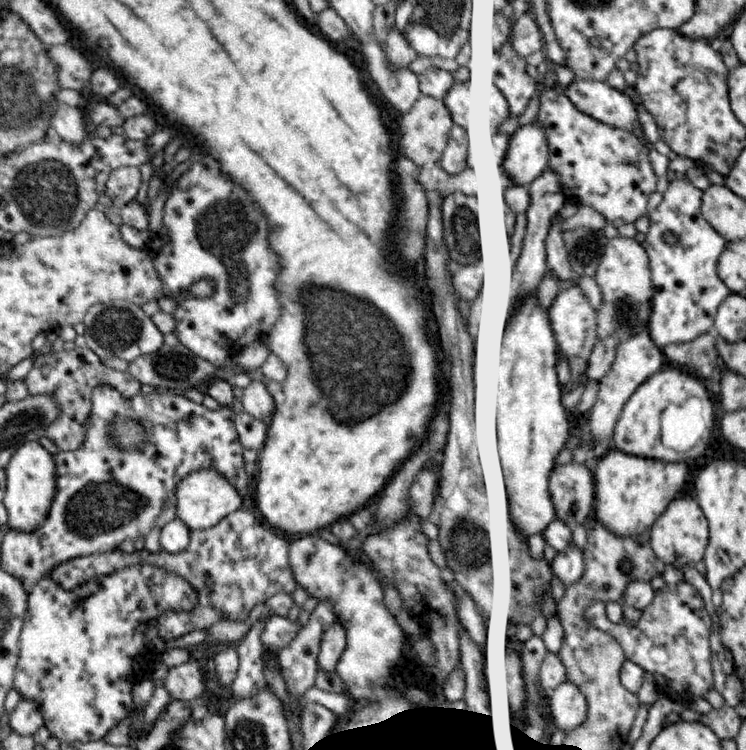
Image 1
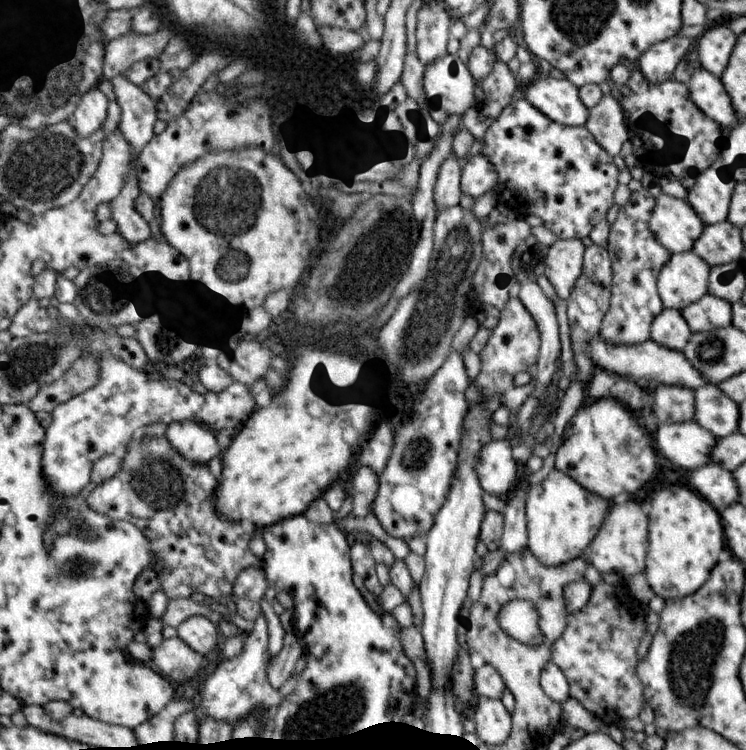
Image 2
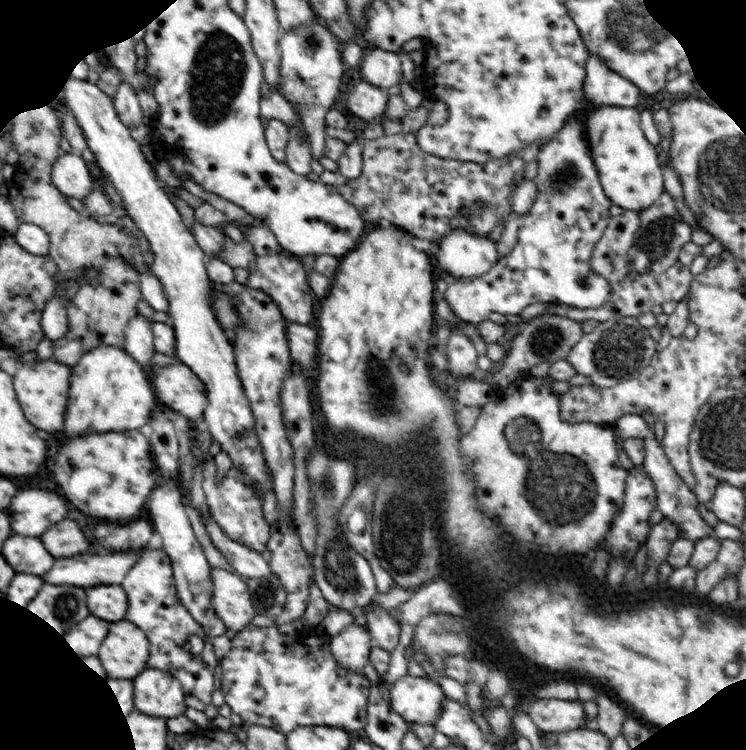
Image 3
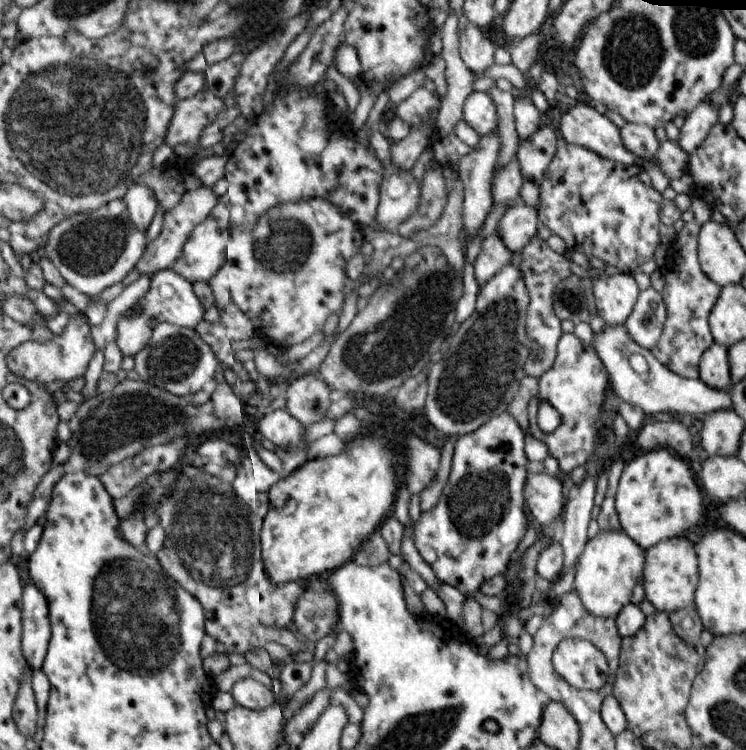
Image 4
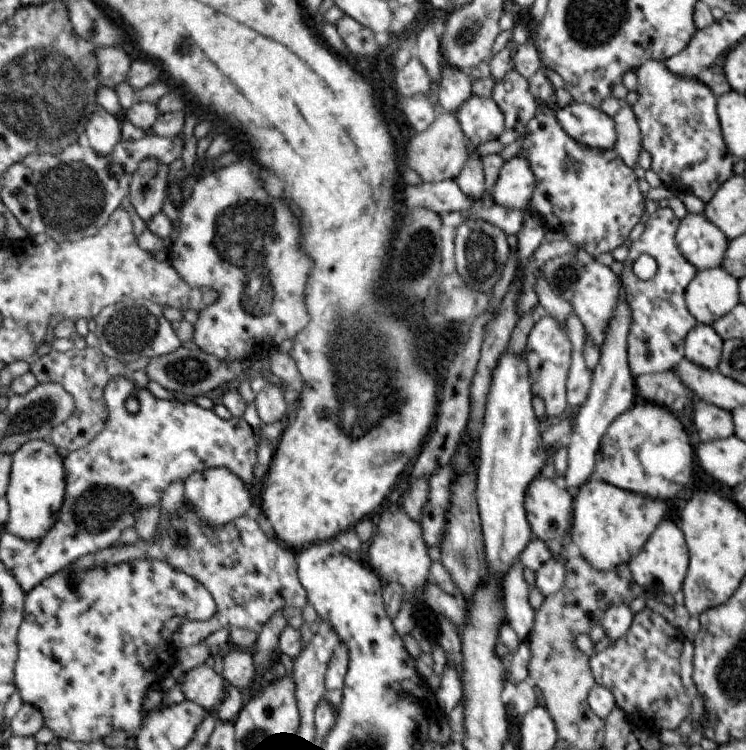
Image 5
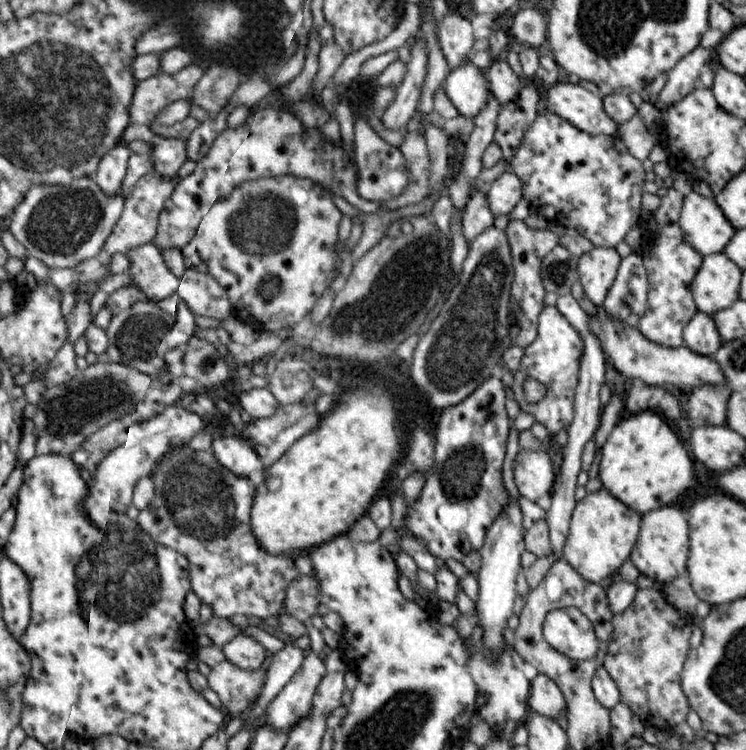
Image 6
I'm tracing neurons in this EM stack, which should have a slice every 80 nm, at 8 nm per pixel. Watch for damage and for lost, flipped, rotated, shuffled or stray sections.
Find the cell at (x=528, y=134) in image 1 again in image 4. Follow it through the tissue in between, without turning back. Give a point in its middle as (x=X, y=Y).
(x=518, y=225)

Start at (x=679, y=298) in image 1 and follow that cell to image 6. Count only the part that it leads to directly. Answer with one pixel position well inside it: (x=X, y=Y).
(x=670, y=264)

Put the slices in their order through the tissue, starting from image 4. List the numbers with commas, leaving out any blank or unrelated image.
4, 6, 2, 3, 5, 1

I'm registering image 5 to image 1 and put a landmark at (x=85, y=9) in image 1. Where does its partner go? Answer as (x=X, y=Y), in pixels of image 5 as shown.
(x=117, y=8)

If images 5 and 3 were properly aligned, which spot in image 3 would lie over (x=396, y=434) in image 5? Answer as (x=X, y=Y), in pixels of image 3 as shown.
(x=338, y=379)

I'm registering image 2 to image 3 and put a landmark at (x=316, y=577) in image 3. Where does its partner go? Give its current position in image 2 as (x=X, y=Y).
(x=479, y=248)

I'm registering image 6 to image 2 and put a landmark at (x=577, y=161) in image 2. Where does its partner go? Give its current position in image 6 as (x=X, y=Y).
(x=605, y=170)

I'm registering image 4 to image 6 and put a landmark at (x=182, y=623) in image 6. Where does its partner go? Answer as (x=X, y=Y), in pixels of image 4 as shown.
(x=193, y=666)

